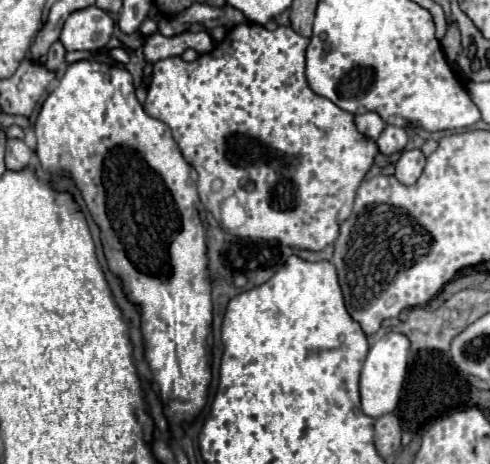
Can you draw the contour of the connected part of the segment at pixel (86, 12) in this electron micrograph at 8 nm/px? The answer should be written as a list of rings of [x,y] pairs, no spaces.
[[[98,6],[76,10],[64,22],[60,42],[68,52],[72,50],[98,50],[104,48],[112,36],[114,22]]]

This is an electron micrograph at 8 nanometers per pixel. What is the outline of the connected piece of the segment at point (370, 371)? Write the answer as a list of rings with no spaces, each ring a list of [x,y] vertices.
[[[388,332],[384,334],[368,352],[362,376],[360,376],[360,398],[362,398],[362,410],[370,418],[384,416],[392,412],[400,400],[400,390],[404,384],[406,368],[408,368],[408,350],[410,350],[410,340],[404,334],[398,332]]]

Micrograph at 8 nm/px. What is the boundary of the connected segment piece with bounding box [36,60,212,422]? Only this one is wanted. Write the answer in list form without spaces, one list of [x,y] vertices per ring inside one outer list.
[[[82,60],[68,66],[58,88],[40,108],[36,138],[36,152],[42,168],[48,172],[72,174],[94,222],[102,230],[110,270],[124,280],[128,298],[142,310],[146,360],[160,386],[166,418],[170,422],[196,418],[206,404],[212,378],[212,302],[206,232],[198,216],[200,198],[196,190],[196,170],[184,160],[170,128],[144,112],[134,94],[132,74],[126,68],[106,62]]]

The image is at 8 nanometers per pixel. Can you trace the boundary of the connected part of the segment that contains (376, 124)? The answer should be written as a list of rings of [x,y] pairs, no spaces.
[[[366,112],[366,114],[358,114],[358,116],[354,116],[354,122],[356,122],[356,128],[362,132],[362,134],[366,134],[366,136],[370,136],[370,138],[378,138],[380,136],[380,132],[384,130],[384,120],[376,114],[376,112]]]

